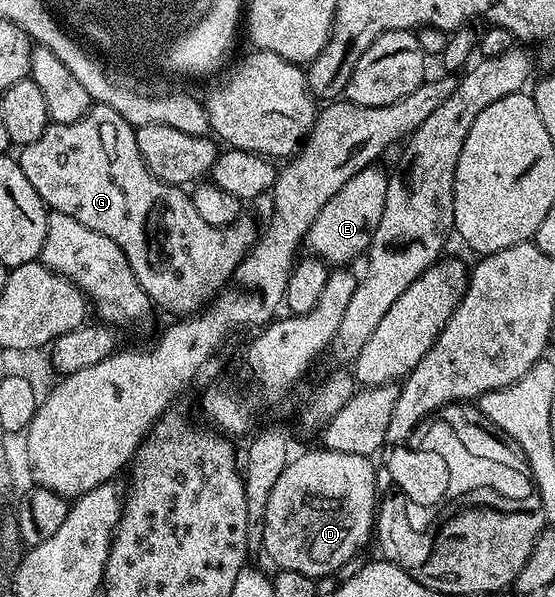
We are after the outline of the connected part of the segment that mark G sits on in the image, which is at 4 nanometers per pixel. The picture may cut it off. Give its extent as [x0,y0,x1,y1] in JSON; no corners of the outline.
[18,104,258,316]

